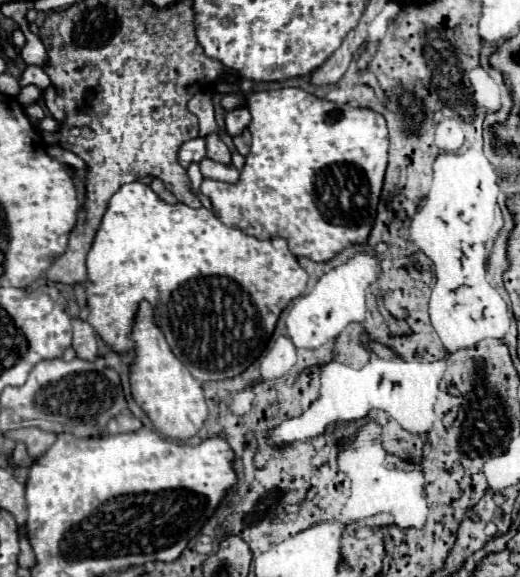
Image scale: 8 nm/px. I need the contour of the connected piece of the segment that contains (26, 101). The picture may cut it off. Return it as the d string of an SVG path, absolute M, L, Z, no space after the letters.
M27 85L27 87L23 87L21 93L17 95L17 99L19 99L19 103L21 103L23 107L29 107L29 105L37 103L39 97L41 97L41 89L35 87L35 85Z

